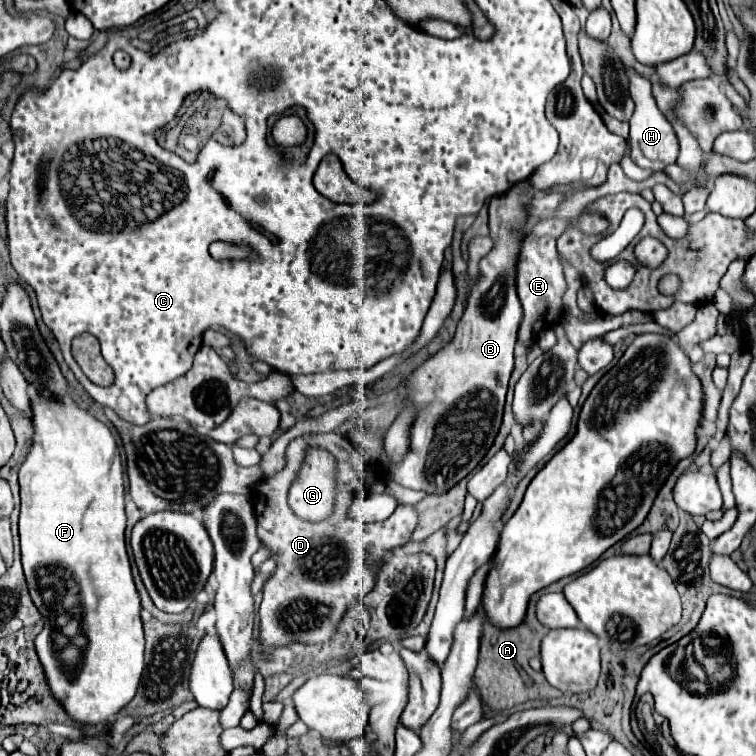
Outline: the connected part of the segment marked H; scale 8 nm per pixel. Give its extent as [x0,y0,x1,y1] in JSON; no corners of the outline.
[628,72,678,172]

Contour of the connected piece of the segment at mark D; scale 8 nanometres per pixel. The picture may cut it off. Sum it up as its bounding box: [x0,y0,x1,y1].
[254,432,416,646]

